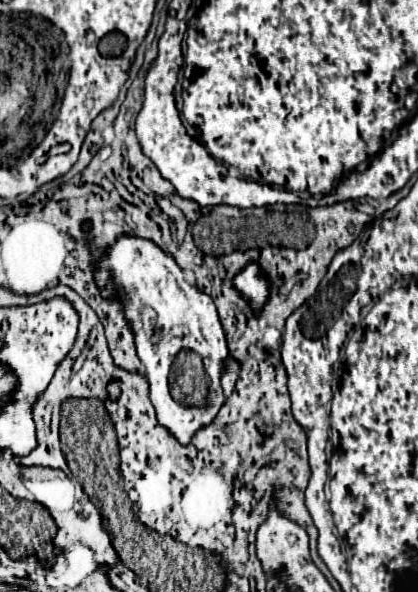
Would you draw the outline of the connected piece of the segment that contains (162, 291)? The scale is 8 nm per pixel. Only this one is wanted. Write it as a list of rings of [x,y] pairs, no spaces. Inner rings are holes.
[[[123,235],[107,255],[97,263],[97,285],[103,289],[103,297],[115,295],[115,285],[125,289],[125,317],[133,327],[137,355],[145,365],[145,375],[151,389],[151,403],[157,411],[157,421],[165,427],[181,445],[189,445],[193,435],[207,425],[207,417],[215,417],[217,407],[225,403],[221,389],[221,375],[225,373],[229,347],[227,335],[221,327],[215,303],[209,295],[199,293],[185,281],[181,267],[171,255],[165,255],[155,243]],[[181,349],[193,349],[203,357],[207,375],[211,377],[211,405],[207,409],[185,407],[171,399],[167,379],[173,359]]]

